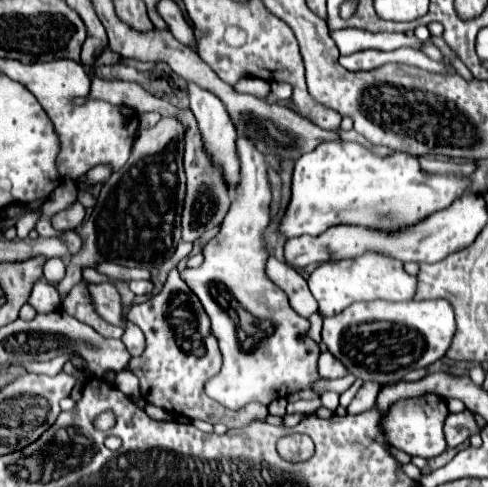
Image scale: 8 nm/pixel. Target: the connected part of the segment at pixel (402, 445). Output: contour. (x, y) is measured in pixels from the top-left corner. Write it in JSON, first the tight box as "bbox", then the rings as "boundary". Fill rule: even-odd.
{"bbox":[381,395,448,459],"boundary":[[[422,395],[416,399],[408,399],[402,403],[396,403],[392,407],[392,413],[386,413],[381,419],[382,429],[390,433],[388,441],[396,445],[396,449],[406,451],[412,457],[424,457],[432,459],[446,451],[446,437],[444,437],[444,421],[448,415],[446,401],[438,395]]]}

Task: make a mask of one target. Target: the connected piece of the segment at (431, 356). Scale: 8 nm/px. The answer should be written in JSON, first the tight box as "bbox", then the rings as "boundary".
{"bbox":[322,299,454,385],"boundary":[[[446,299],[404,303],[372,301],[352,303],[342,313],[328,317],[324,321],[322,341],[356,379],[388,385],[404,379],[414,369],[442,359],[452,343],[454,331],[454,309]]]}

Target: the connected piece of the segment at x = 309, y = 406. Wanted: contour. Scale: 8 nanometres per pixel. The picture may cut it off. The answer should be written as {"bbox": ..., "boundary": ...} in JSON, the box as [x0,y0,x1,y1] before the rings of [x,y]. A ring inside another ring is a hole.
{"bbox":[286,399,322,415],"boundary":[[[300,399],[300,401],[288,403],[286,413],[304,413],[304,415],[310,415],[310,413],[316,413],[320,407],[322,407],[320,399]]]}

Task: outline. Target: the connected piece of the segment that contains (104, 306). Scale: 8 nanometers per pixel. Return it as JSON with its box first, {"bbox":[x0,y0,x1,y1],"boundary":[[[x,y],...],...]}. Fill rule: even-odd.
{"bbox":[90,281,126,329],"boundary":[[[108,281],[108,283],[100,283],[100,285],[92,285],[90,295],[92,295],[92,301],[94,301],[98,313],[106,313],[106,319],[112,325],[118,325],[122,329],[126,327],[124,303],[122,303],[122,297],[114,283]]]}

